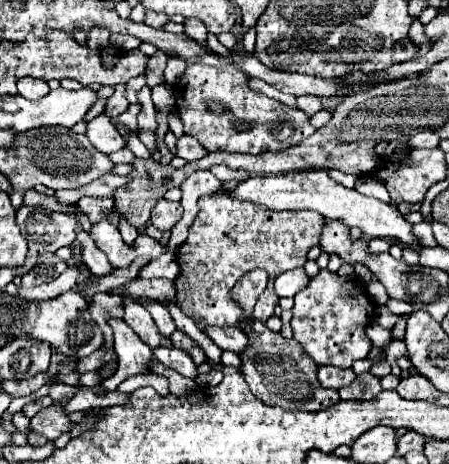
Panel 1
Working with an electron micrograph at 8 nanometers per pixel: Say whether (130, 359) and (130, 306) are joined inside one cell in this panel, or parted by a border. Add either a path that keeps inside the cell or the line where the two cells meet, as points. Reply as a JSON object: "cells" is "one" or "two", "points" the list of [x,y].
{"cells":"two","points":[[124,318],[125,323],[127,323],[127,325],[129,325],[129,327],[139,336],[139,339],[141,339],[143,343],[146,343],[153,350]]}

